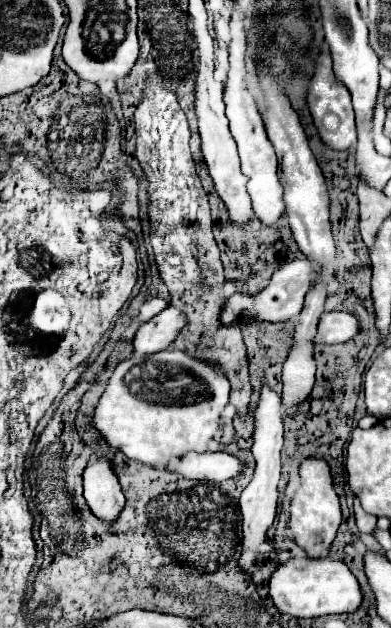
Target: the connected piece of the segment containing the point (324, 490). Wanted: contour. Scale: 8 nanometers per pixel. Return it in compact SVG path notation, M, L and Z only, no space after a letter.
M305 459L299 467L301 485L291 501L291 521L289 529L293 533L293 541L307 553L311 559L321 559L329 553L329 547L335 539L335 533L341 523L341 507L339 497L333 489L329 465L321 459Z

